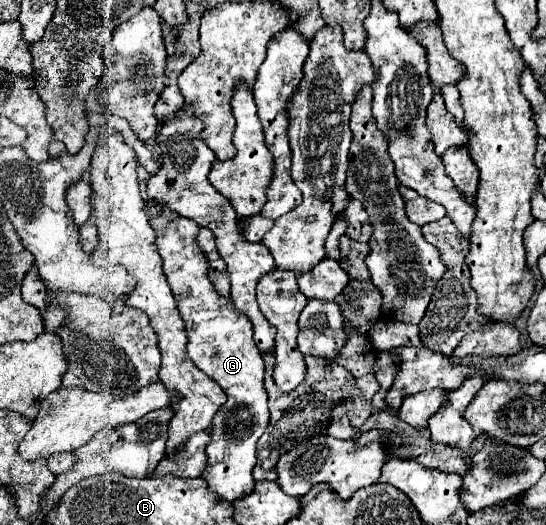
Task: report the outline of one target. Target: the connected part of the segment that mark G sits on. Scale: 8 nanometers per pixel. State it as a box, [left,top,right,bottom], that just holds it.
[150,208,268,502]

